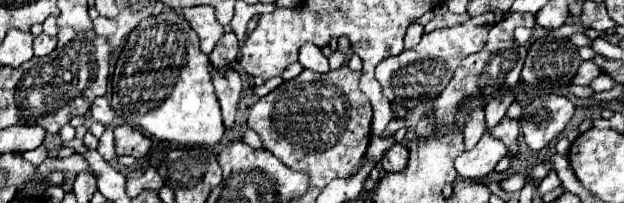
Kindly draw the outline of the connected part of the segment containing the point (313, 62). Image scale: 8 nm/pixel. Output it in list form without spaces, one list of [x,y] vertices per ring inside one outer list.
[[[302,45],[298,61],[302,63],[302,67],[318,73],[326,73],[330,69],[326,55],[322,53],[322,49],[316,49],[316,45]]]

